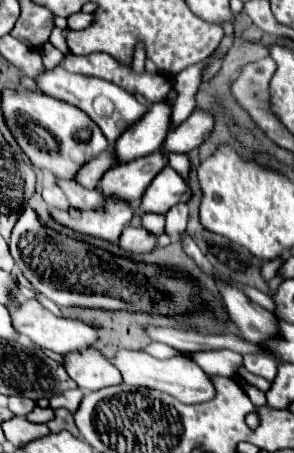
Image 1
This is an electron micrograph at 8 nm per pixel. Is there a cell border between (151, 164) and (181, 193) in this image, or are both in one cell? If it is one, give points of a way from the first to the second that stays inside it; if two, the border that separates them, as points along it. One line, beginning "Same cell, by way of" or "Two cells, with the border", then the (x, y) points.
Two cells, with the border (139, 208), (144, 191), (152, 182), (152, 179), (160, 171), (163, 171), (163, 168), (168, 164)

